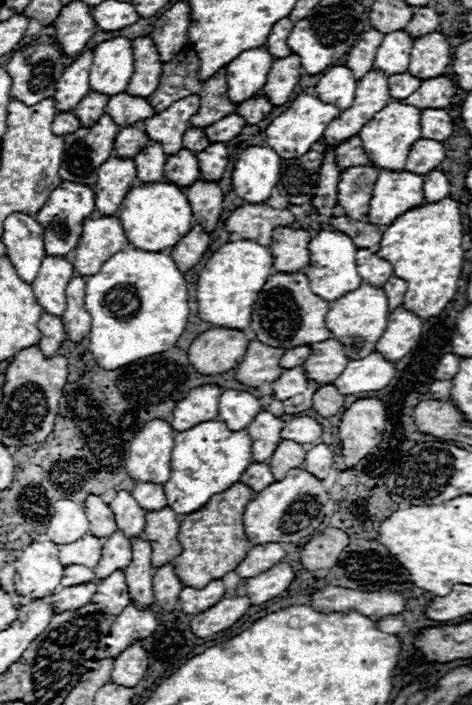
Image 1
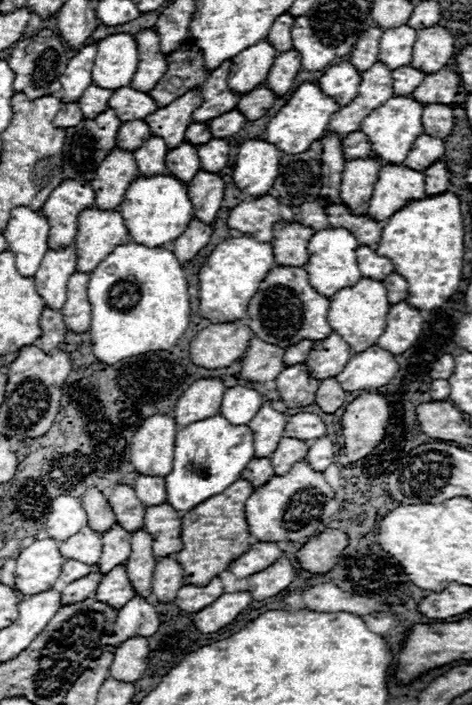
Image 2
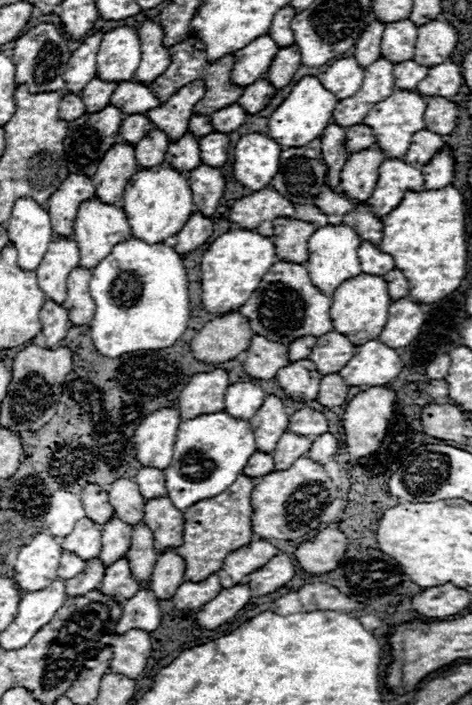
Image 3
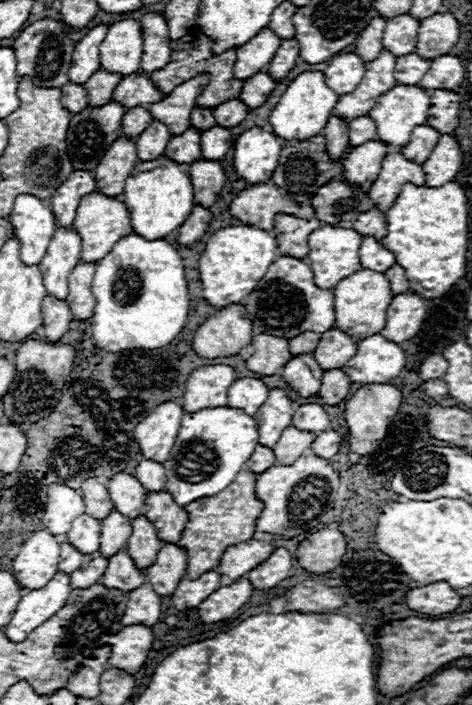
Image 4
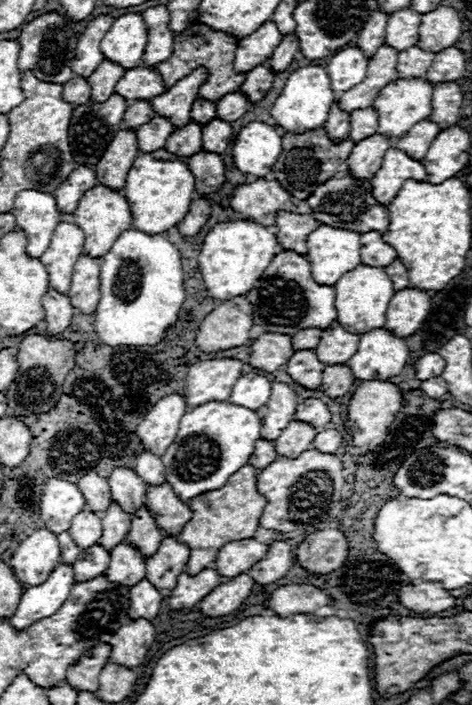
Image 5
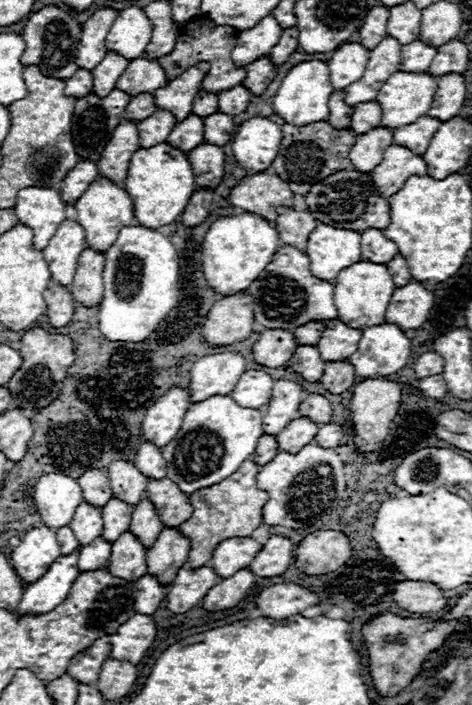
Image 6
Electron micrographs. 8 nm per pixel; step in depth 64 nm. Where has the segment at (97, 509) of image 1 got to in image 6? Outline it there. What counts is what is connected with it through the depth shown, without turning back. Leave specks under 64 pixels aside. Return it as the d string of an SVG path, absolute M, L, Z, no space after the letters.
M96 468L84 472L84 476L78 478L78 484L84 492L84 500L92 506L104 508L104 504L112 498L112 488L110 488L108 476Z

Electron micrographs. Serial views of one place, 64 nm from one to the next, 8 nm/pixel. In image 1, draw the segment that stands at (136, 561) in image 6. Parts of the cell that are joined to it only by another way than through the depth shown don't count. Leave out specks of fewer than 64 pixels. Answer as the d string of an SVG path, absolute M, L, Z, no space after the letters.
M122 570L114 572L112 576L96 584L96 594L92 596L92 604L96 604L100 612L118 616L128 606L128 602L130 596L128 596L128 586Z

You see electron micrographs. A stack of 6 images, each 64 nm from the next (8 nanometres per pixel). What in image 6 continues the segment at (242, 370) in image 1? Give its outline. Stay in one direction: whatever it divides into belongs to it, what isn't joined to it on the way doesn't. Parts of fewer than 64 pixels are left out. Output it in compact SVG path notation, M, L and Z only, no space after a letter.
M264 330L258 342L252 346L252 352L258 364L268 366L268 368L278 368L292 358L292 352L296 350L296 346L298 344L292 332Z

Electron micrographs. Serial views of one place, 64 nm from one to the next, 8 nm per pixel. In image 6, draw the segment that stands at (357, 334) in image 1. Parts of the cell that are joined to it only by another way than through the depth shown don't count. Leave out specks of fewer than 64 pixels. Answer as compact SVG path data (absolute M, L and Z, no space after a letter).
M366 260L352 264L334 280L334 304L338 308L338 320L358 330L384 324L386 308L394 294L394 288L396 286L392 282L392 276L388 274L388 268L384 264L368 264Z

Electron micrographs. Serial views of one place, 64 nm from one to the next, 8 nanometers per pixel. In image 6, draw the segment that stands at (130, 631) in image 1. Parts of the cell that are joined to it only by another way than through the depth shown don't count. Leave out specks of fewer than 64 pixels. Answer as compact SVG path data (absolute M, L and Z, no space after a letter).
M144 574L136 582L136 588L134 588L134 612L152 616L158 610L164 596L166 596L164 586L158 584L158 580L154 576Z

